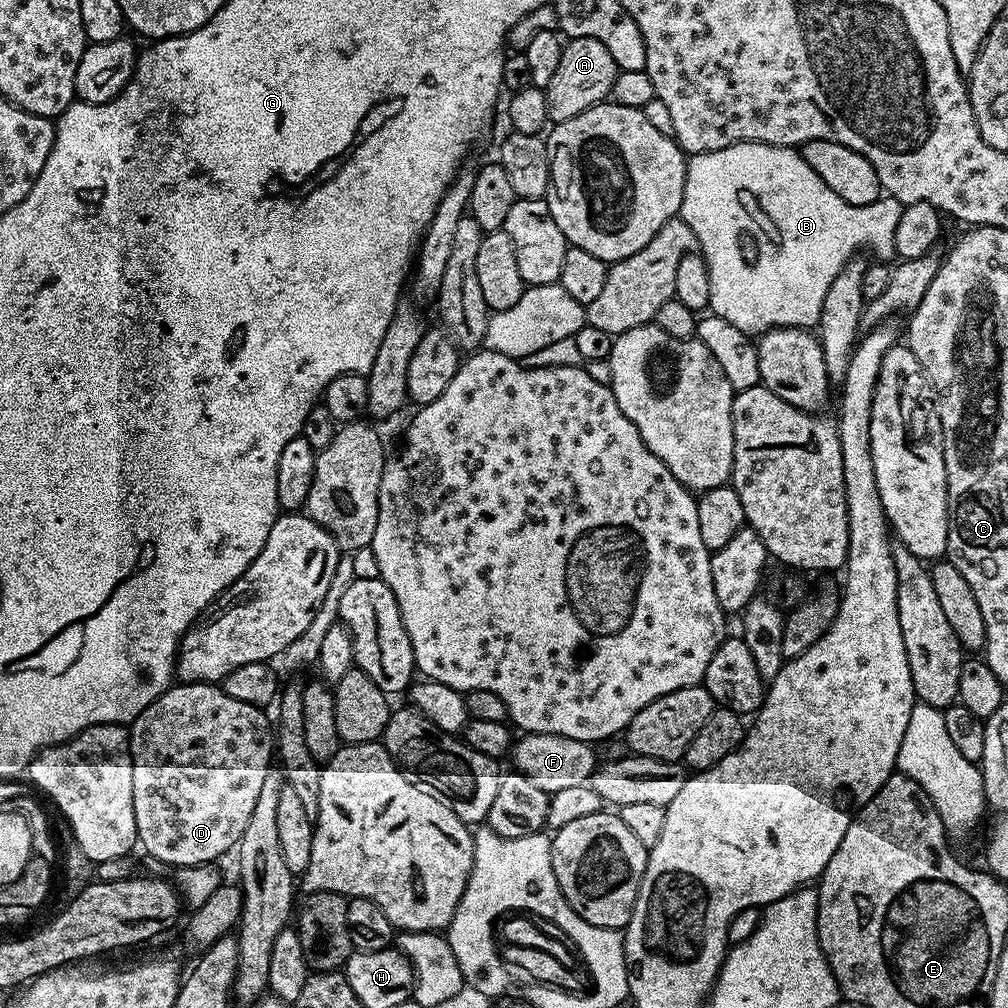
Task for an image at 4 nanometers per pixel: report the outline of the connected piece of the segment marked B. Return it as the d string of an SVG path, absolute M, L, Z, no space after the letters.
M742 142L734 146L726 146L722 150L697 152L689 155L687 161L686 186L684 187L684 197L679 215L686 222L686 226L690 226L690 230L694 230L698 252L708 263L711 311L742 332L763 334L770 328L815 329L820 323L822 302L826 298L826 290L830 290L830 282L834 282L834 278L838 278L838 274L844 269L848 260L864 250L860 248L869 244L880 255L877 256L880 258L884 258L887 252L892 254L896 251L894 230L898 230L898 218L902 211L901 204L887 194L881 195L880 199L870 202L866 206L854 206L842 198L838 198L838 194L834 194L834 190L830 190L830 186L826 186L826 182L822 182L822 178L818 178L818 174L814 174L814 170L810 170L810 166L796 148L781 148L779 144Z

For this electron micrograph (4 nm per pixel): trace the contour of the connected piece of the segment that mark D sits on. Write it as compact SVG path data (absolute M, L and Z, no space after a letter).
M173 683L158 699L150 702L142 714L130 724L130 747L132 749L132 769L134 770L134 822L136 823L136 839L139 847L145 848L156 860L164 864L173 864L173 869L197 868L199 864L212 864L219 856L235 849L242 838L242 830L246 830L246 822L250 822L250 814L254 811L254 802L258 802L258 793L262 791L262 781L268 769L274 764L274 728L268 725L269 713L263 708L255 708L246 702L238 702L238 698L230 698L223 687L215 683L186 684Z

